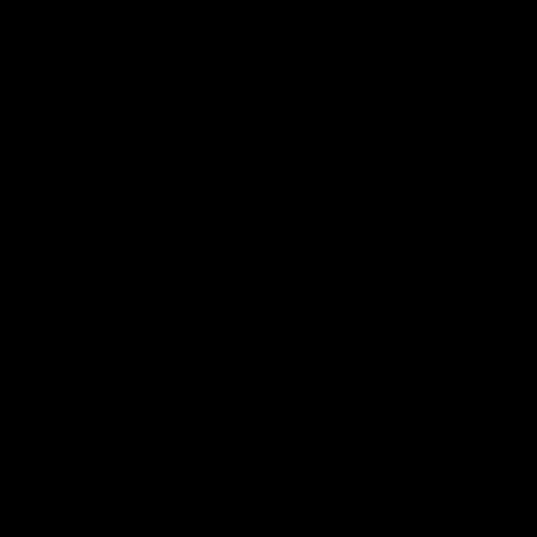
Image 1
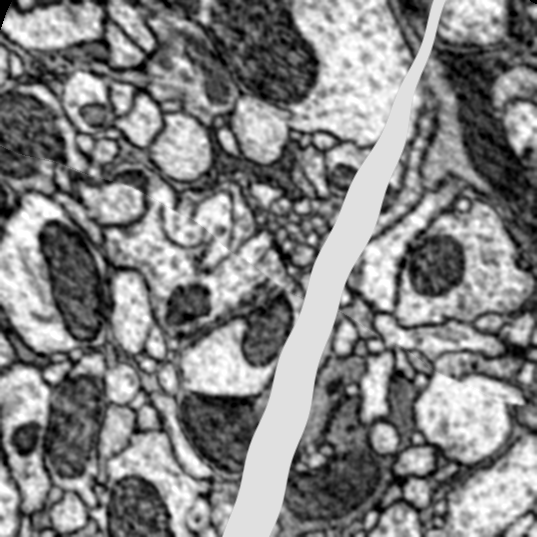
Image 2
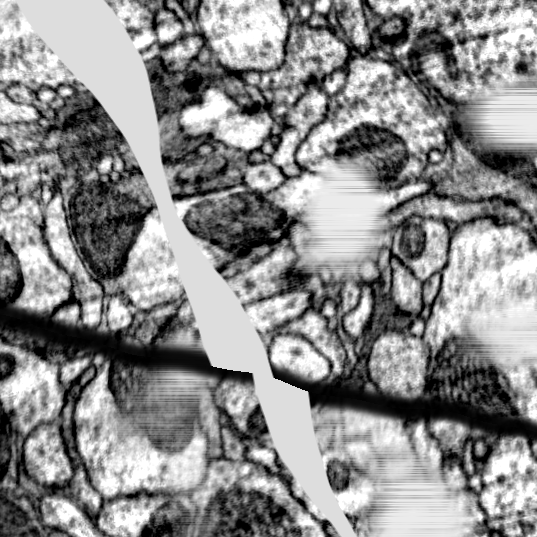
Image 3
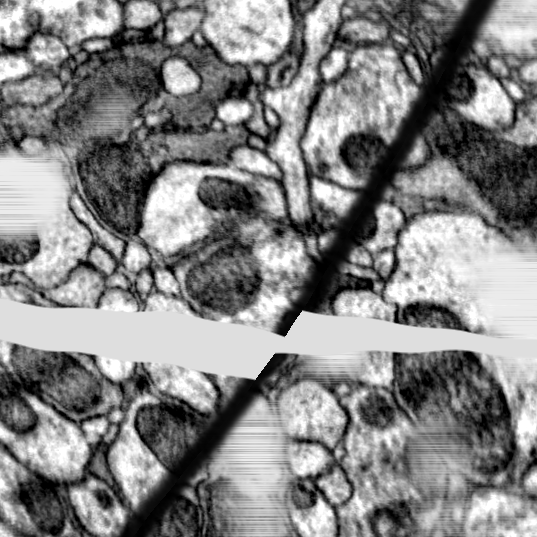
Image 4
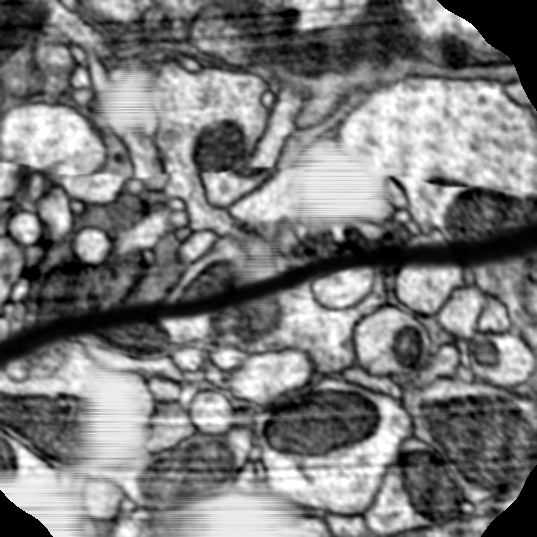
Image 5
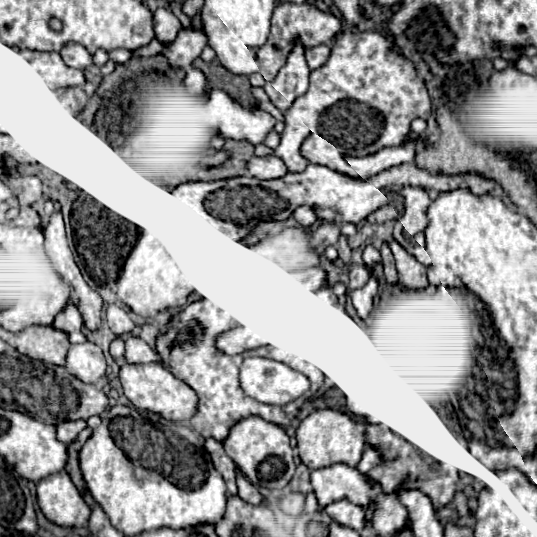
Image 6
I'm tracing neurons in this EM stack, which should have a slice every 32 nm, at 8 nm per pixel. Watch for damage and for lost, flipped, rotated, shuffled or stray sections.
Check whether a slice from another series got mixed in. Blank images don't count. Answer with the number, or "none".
none

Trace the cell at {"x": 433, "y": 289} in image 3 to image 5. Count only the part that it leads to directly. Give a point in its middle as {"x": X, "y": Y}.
{"x": 394, "y": 192}

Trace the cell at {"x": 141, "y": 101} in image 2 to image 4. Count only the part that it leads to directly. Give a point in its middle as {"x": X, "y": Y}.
{"x": 304, "y": 459}

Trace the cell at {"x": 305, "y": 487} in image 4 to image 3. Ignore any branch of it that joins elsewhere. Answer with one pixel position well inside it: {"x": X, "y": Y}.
{"x": 356, "y": 500}

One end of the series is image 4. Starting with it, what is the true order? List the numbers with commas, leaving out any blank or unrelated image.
4, 5, 2, 6, 3

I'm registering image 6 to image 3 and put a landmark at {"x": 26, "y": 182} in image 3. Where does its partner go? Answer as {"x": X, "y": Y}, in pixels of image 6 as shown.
{"x": 28, "y": 193}

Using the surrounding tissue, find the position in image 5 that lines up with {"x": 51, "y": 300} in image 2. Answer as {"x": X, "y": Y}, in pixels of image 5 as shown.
{"x": 317, "y": 457}

